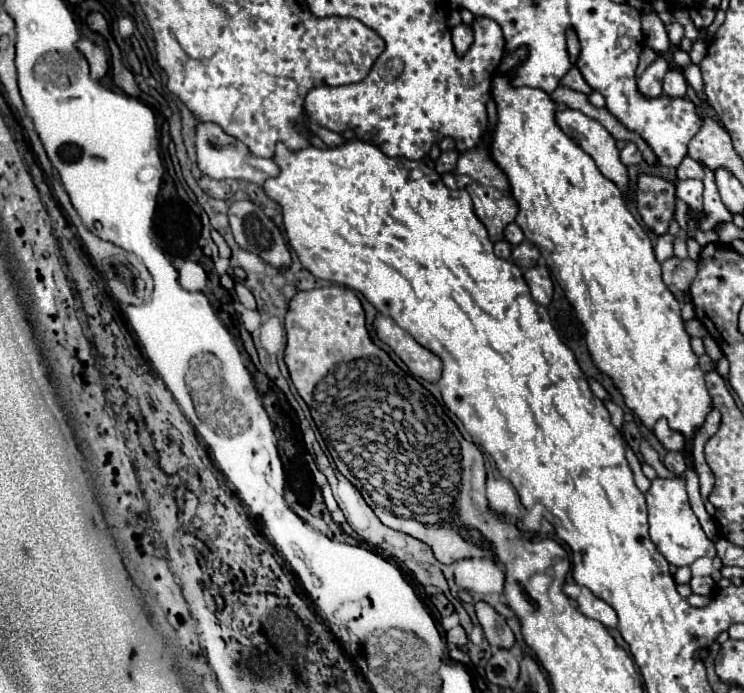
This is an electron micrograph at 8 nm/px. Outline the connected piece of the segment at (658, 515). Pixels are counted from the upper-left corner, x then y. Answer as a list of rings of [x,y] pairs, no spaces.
[[[682,476],[674,478],[674,480],[656,478],[650,486],[650,490],[646,492],[646,504],[648,504],[650,538],[668,562],[672,562],[674,566],[688,566],[702,556],[716,558],[714,542],[704,534],[704,530],[700,530],[700,522],[698,522],[696,514],[692,514]]]

